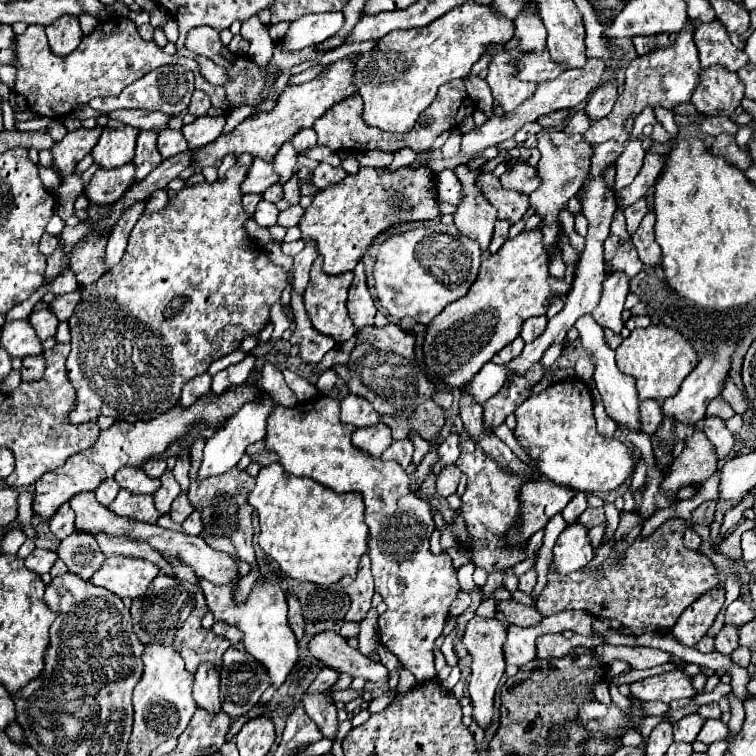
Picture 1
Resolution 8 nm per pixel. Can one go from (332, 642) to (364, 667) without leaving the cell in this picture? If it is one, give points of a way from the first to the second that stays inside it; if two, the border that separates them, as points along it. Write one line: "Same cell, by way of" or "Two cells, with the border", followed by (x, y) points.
Same cell, by way of (348, 653)

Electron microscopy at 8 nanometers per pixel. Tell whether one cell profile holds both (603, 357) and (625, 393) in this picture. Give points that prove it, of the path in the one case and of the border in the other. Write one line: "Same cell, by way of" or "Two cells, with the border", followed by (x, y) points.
Same cell, by way of (610, 374)

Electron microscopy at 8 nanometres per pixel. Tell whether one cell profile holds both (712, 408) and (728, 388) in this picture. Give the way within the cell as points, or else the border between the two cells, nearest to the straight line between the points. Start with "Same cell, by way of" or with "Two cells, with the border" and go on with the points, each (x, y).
Two cells, with the border (720, 396), (733, 408), (733, 411), (735, 411), (736, 414)

